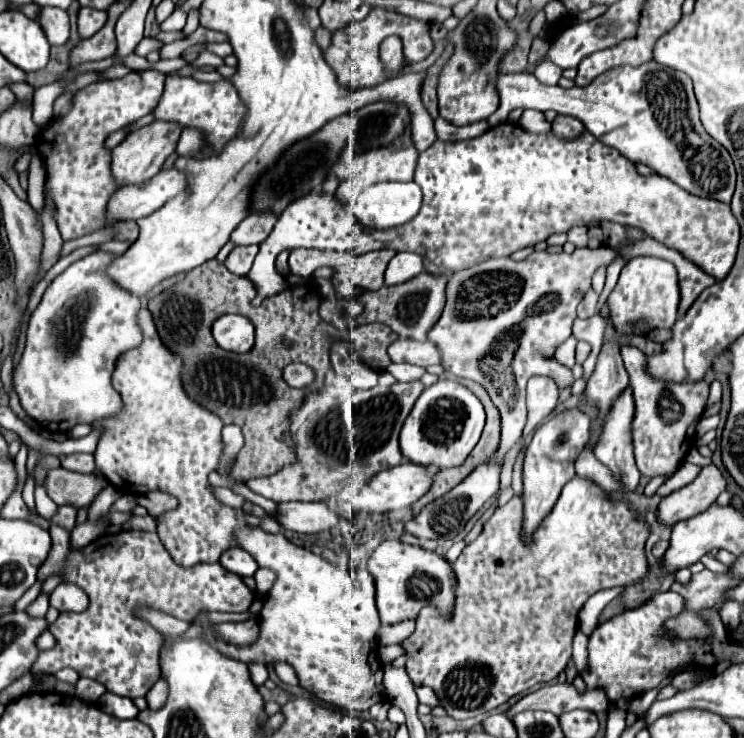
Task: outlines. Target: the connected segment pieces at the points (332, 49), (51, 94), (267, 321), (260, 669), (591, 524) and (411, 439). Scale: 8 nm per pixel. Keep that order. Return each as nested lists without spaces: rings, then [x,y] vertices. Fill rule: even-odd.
[[[371,10],[365,20],[353,21],[349,26],[335,30],[331,36],[331,46],[327,50],[323,50],[325,62],[337,74],[339,84],[345,86],[349,92],[355,92],[359,88],[377,86],[383,80],[387,80],[387,74],[383,74],[383,62],[379,58],[379,46],[391,34],[397,34],[403,40],[403,58],[407,64],[421,62],[433,52],[433,40],[429,36],[425,22],[407,18],[403,14],[387,12],[387,10]]]
[[[56,81],[34,91],[32,119],[43,126],[53,118],[53,102],[64,92],[67,81]]]
[[[215,258],[201,264],[199,268],[193,268],[185,280],[177,282],[175,286],[171,286],[169,290],[163,290],[161,294],[157,294],[155,298],[149,300],[149,312],[155,320],[157,332],[161,342],[183,360],[183,370],[181,370],[181,384],[183,390],[189,394],[191,400],[195,400],[197,404],[201,404],[203,408],[207,408],[209,412],[217,414],[223,424],[237,424],[243,430],[245,436],[245,446],[241,448],[241,452],[235,458],[231,476],[239,482],[247,482],[249,478],[259,478],[259,476],[269,476],[277,470],[281,470],[285,464],[291,464],[295,458],[295,448],[289,436],[289,418],[293,414],[293,410],[301,404],[301,400],[309,394],[315,392],[323,386],[323,378],[327,368],[331,366],[330,352],[334,345],[334,327],[327,324],[319,318],[319,296],[311,294],[305,284],[299,286],[289,286],[283,292],[269,296],[263,300],[263,304],[259,308],[251,306],[251,300],[257,296],[255,284],[251,280],[247,280],[247,276],[235,276],[231,274],[221,262],[217,262]],[[223,314],[241,314],[247,316],[251,320],[251,324],[255,326],[255,346],[247,352],[247,354],[233,354],[233,352],[225,352],[223,348],[217,346],[217,342],[211,336],[211,326],[213,322],[223,316]],[[281,340],[291,340],[293,342],[293,350],[279,350],[279,342]],[[287,362],[303,362],[309,368],[313,368],[315,372],[315,380],[311,386],[307,388],[289,388],[283,380],[281,380],[281,372],[283,366]]]
[[[249,664],[249,672],[255,686],[261,686],[267,680],[267,668],[263,664]]]
[[[577,474],[565,484],[555,508],[541,522],[541,528],[537,528],[537,532],[533,534],[531,544],[521,544],[521,534],[519,532],[521,532],[521,498],[513,496],[505,506],[495,510],[495,514],[485,522],[483,532],[479,534],[479,538],[475,542],[471,542],[469,546],[465,546],[463,552],[459,554],[459,558],[453,562],[451,572],[453,572],[453,580],[455,580],[455,606],[453,606],[451,616],[449,618],[443,616],[433,604],[425,606],[417,616],[415,632],[403,642],[403,646],[407,650],[405,668],[407,668],[409,678],[413,680],[415,686],[419,686],[419,684],[421,686],[431,686],[437,692],[437,696],[441,700],[441,706],[447,710],[447,714],[451,718],[465,720],[465,718],[473,718],[473,716],[479,716],[479,714],[487,714],[489,710],[505,704],[511,696],[521,694],[521,692],[529,690],[537,684],[551,682],[561,670],[565,670],[565,666],[571,658],[571,640],[573,640],[573,634],[577,630],[577,616],[579,616],[579,610],[583,608],[583,604],[587,602],[587,598],[593,596],[595,592],[603,590],[603,588],[635,584],[649,572],[649,562],[645,558],[645,540],[649,538],[649,524],[627,502],[609,498],[609,494],[601,486],[597,486],[595,482],[591,482],[587,478],[581,478]]]
[[[437,380],[433,386],[425,388],[417,398],[411,414],[407,416],[401,434],[399,446],[401,454],[415,464],[435,466],[439,470],[459,466],[465,462],[469,452],[475,448],[485,426],[485,410],[481,402],[465,386],[453,380]]]

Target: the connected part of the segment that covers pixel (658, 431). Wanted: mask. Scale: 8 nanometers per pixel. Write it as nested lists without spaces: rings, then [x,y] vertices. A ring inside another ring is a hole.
[[[621,346],[621,356],[629,372],[629,382],[637,406],[633,420],[633,446],[637,468],[643,476],[651,478],[659,474],[671,474],[681,466],[687,450],[695,442],[695,426],[705,410],[709,382],[699,380],[695,384],[675,384],[649,376],[647,356],[635,346]]]

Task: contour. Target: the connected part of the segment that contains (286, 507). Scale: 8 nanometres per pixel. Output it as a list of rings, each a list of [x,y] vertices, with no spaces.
[[[283,502],[277,504],[273,516],[281,528],[299,534],[317,534],[339,522],[339,516],[325,502]]]

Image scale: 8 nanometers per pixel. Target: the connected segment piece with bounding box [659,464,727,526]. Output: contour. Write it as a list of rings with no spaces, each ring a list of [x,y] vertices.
[[[709,464],[693,482],[663,498],[659,506],[659,520],[667,526],[673,526],[679,520],[697,516],[699,512],[709,508],[709,504],[713,504],[725,488],[727,480],[723,478],[721,470],[715,464]]]

